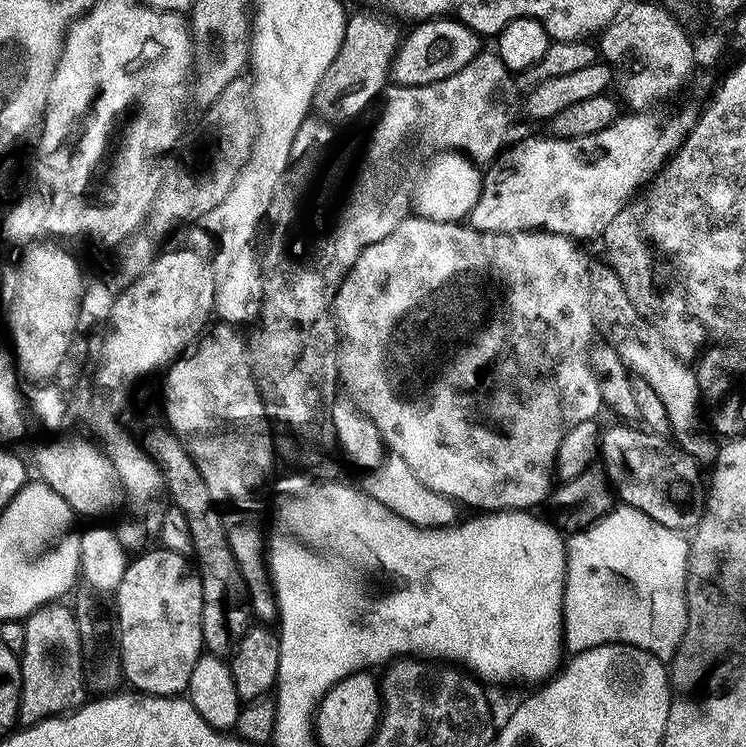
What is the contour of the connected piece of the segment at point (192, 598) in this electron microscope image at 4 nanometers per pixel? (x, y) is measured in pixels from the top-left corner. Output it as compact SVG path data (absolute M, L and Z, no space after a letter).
M163 546L149 547L129 559L121 584L114 591L114 611L118 629L120 669L135 691L150 696L176 696L187 689L190 670L205 651L202 638L202 586L189 557Z

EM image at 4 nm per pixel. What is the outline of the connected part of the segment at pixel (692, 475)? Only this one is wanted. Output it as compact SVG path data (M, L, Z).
M615 422L600 433L600 450L598 453L599 463L602 471L608 478L609 485L613 493L620 496L625 505L634 510L642 510L654 522L662 522L662 526L683 529L684 523L688 520L688 511L692 508L692 483L699 478L698 461L693 456L687 456L681 448L677 448L671 439L665 438L660 434L653 434L643 427L633 426L628 422Z

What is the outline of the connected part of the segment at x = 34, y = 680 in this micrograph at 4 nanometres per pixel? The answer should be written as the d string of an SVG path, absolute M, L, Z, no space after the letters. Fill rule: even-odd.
M64 602L47 603L34 610L23 621L24 650L20 657L20 706L18 709L25 721L46 720L49 716L58 716L75 709L85 699L84 659L78 638L78 626L73 609Z

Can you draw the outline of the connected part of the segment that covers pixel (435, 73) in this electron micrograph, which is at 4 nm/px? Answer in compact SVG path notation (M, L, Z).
M433 18L422 20L415 25L412 33L401 39L392 60L391 79L401 88L426 86L442 82L458 70L462 70L482 50L482 37L479 32L470 30L461 20L451 18Z

